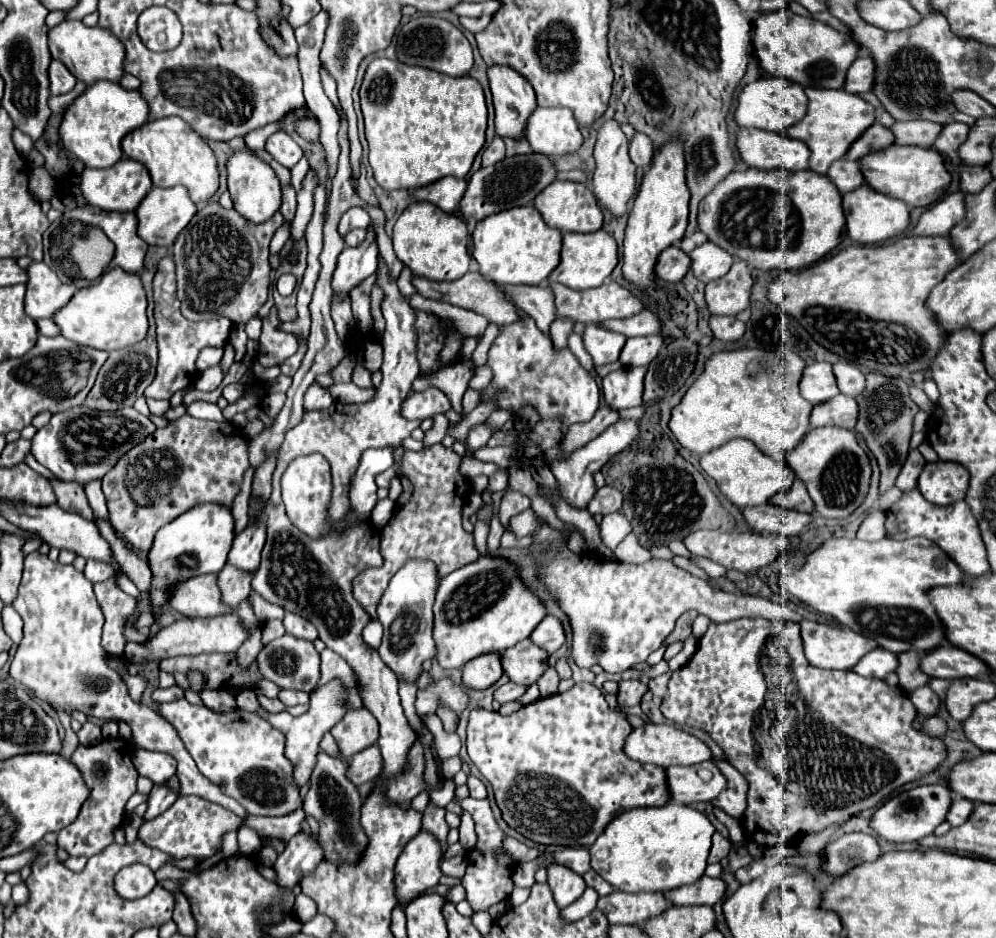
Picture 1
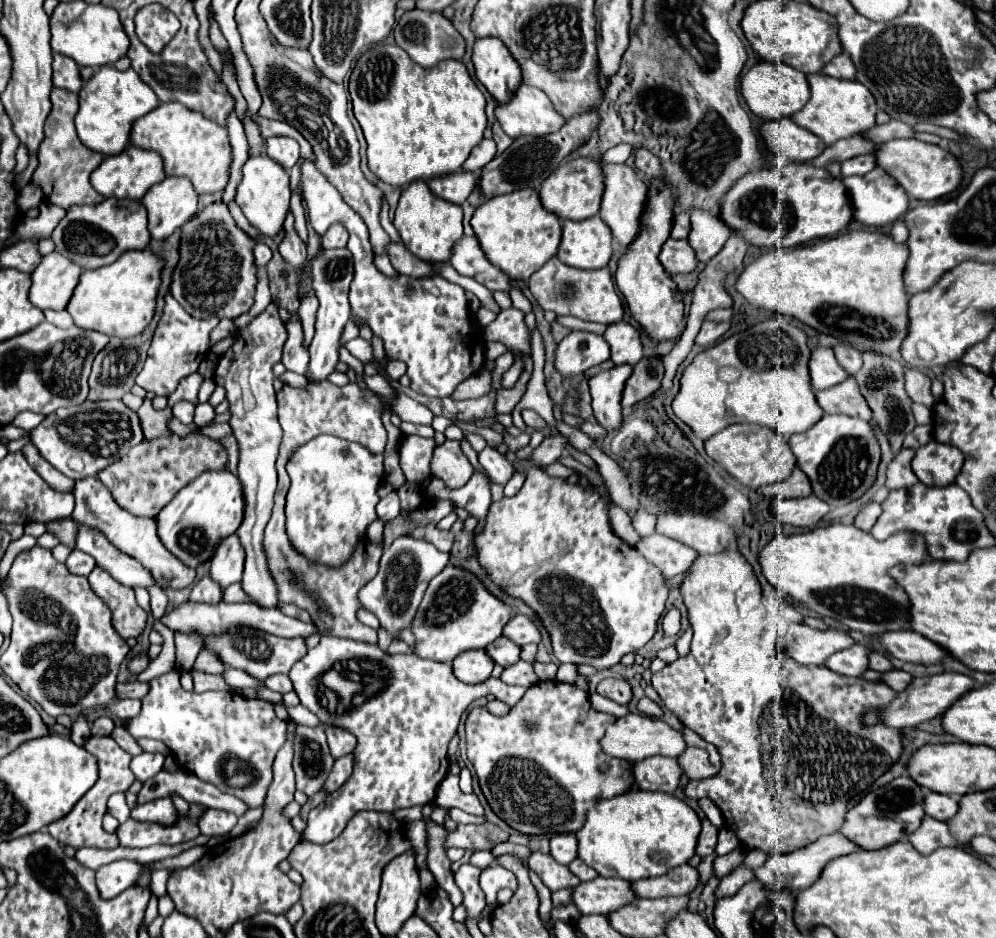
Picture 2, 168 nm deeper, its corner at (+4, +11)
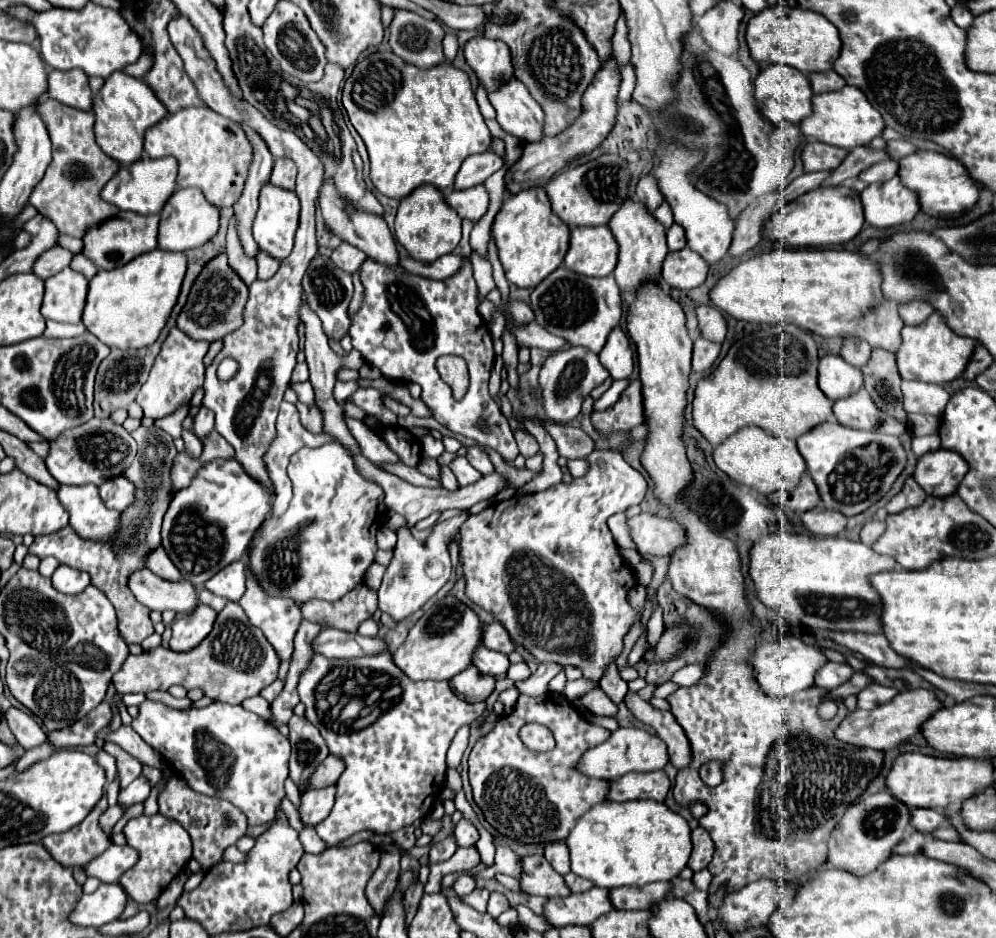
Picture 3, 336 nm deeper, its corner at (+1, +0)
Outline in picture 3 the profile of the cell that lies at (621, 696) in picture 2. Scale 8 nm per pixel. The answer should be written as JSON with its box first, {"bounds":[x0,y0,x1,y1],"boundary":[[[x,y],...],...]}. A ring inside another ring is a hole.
{"bounds":[580,689,618,717],"boundary":[[[594,689],[590,693],[586,693],[582,699],[580,699],[580,705],[586,707],[590,713],[594,715],[604,715],[604,717],[614,717],[618,707],[610,701],[610,697],[602,691],[602,689]]]}

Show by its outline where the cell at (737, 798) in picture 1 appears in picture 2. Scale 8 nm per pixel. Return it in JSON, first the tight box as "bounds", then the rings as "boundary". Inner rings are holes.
{"bounds":[679,728,721,780],"boundary":[[[685,728],[685,742],[687,750],[683,756],[679,756],[679,764],[683,766],[683,772],[689,780],[705,780],[711,776],[717,776],[721,770],[721,756],[713,744],[705,742],[699,734]]]}

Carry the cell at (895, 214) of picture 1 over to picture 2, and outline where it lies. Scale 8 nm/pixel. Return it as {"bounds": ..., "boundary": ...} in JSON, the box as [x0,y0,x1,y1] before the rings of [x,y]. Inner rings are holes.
{"bounds":[843,168,909,228],"boundary":[[[875,168],[863,176],[849,176],[843,182],[851,194],[851,200],[853,200],[853,220],[861,222],[863,226],[881,228],[881,226],[893,224],[905,216],[909,198],[905,194],[905,190],[881,168]]]}

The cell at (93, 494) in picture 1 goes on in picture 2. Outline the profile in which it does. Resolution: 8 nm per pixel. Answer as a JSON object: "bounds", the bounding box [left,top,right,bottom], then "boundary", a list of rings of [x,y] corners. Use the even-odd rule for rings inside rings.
{"bounds":[71,476,197,590],"boundary":[[[97,476],[77,480],[73,496],[75,496],[75,510],[73,510],[71,518],[81,520],[81,522],[105,532],[105,536],[109,538],[109,542],[113,546],[117,546],[127,556],[133,556],[137,562],[141,562],[149,570],[149,574],[153,576],[153,580],[157,582],[159,588],[163,588],[163,590],[183,590],[183,588],[187,588],[195,582],[195,574],[197,574],[195,568],[185,566],[167,548],[163,548],[163,544],[157,536],[155,520],[137,518],[137,516],[125,512],[123,508],[119,508],[115,504],[113,496],[109,494],[109,490],[103,486],[103,482]]]}

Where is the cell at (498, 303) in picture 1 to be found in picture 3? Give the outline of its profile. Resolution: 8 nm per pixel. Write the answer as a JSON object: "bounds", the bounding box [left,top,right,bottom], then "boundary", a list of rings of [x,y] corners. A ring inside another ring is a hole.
{"bounds":[318,177,396,265],"boundary":[[[324,177],[320,193],[318,193],[318,205],[322,209],[324,215],[324,223],[330,227],[330,231],[340,237],[342,241],[358,247],[360,251],[364,251],[368,257],[380,261],[380,263],[388,263],[388,265],[396,265],[396,245],[394,245],[394,237],[384,221],[382,215],[374,215],[374,213],[366,213],[366,211],[358,211],[352,205],[344,203],[340,207],[340,201],[344,201],[342,197],[338,197],[338,191],[332,183],[330,177]]]}

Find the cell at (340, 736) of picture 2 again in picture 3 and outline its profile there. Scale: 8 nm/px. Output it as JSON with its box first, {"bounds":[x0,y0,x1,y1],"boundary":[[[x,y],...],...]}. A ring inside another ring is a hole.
{"bounds":[300,755,344,793],"boundary":[[[328,755],[324,759],[324,763],[320,763],[320,767],[310,775],[308,785],[300,787],[300,793],[312,791],[312,789],[324,789],[328,785],[334,785],[336,779],[340,777],[340,771],[344,771],[344,763],[340,763],[340,759],[332,759],[332,755]]]}

